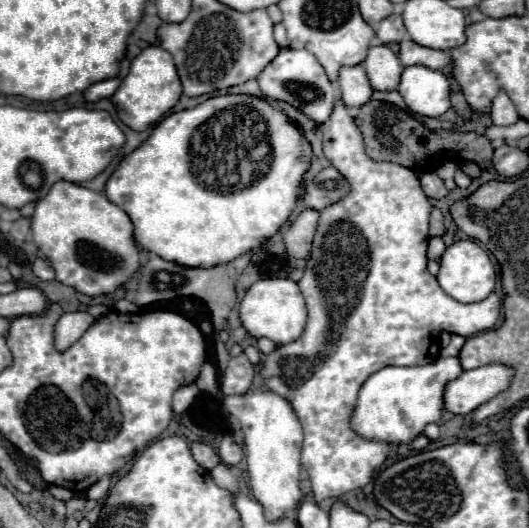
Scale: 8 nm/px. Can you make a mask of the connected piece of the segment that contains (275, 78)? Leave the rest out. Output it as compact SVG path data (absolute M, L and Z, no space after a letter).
M288 47L280 49L278 57L274 57L274 61L270 61L270 65L258 75L256 81L260 85L262 97L286 101L316 123L326 123L328 117L332 115L334 103L336 103L336 91L334 91L330 79L326 77L326 71L318 63L318 59L306 49L300 49L300 51L288 49Z

